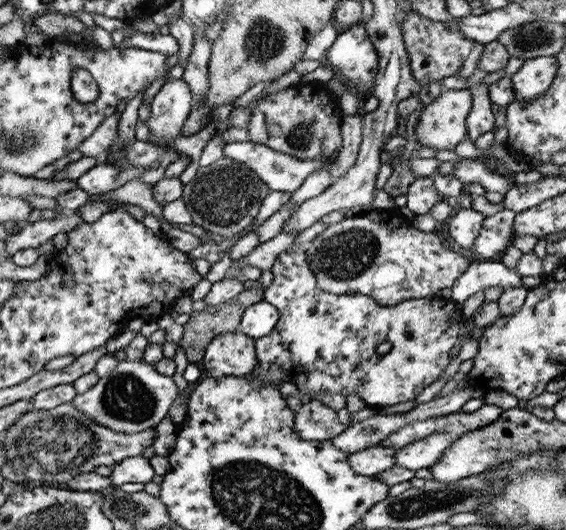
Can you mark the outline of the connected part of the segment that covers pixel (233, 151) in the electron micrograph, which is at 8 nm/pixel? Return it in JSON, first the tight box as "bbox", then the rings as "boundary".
{"bbox":[222,141,333,193],"boundary":[[[252,141],[225,143],[222,156],[245,164],[260,177],[270,191],[281,190],[289,193],[294,192],[315,170],[323,168],[330,172],[333,165],[332,162],[323,163],[318,159],[298,160],[263,144],[254,144]]]}

